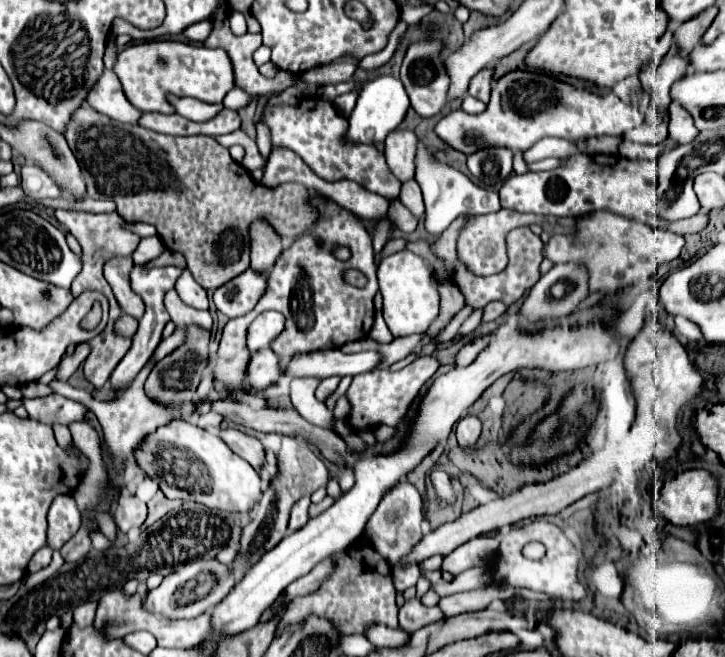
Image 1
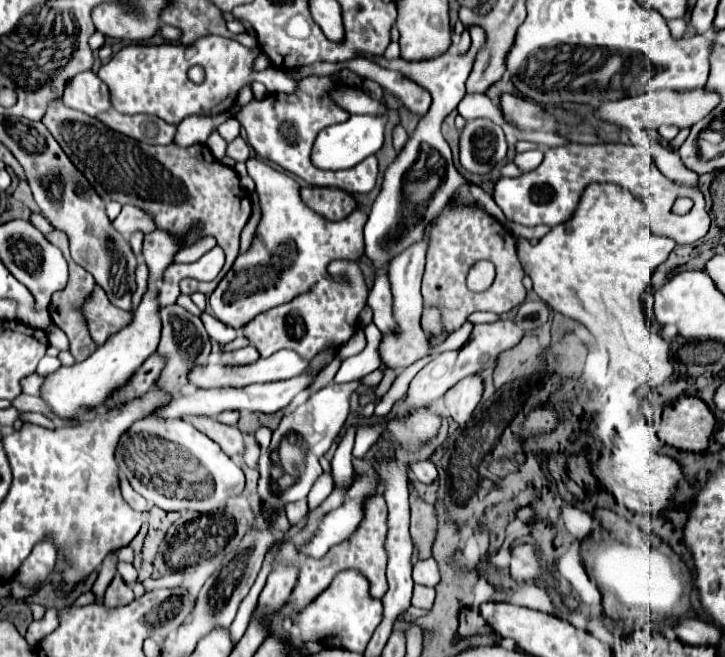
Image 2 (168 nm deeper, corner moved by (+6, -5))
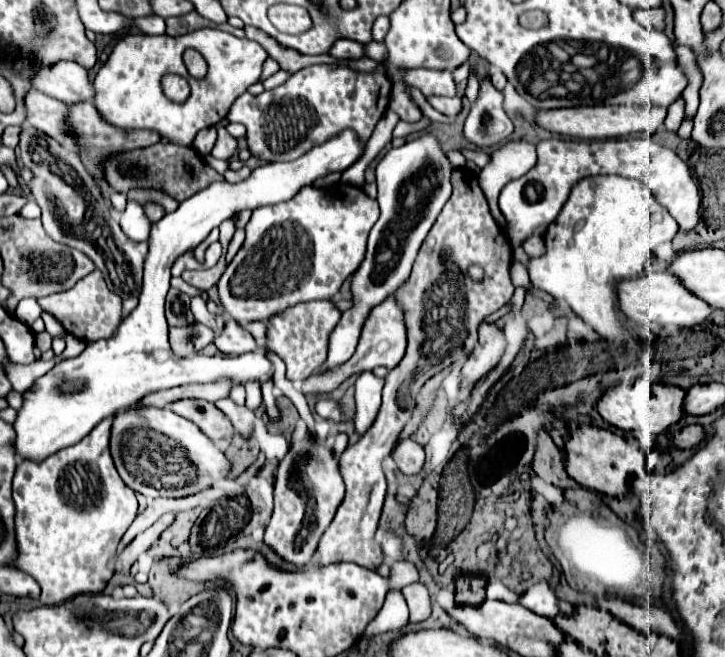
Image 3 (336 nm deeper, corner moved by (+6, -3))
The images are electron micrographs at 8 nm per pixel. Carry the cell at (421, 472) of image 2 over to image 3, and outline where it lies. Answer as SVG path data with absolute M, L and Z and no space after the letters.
M403 439L401 443L397 443L397 447L391 453L393 453L395 465L405 475L413 475L423 467L423 459L425 459L423 447L419 443L415 443L413 439Z

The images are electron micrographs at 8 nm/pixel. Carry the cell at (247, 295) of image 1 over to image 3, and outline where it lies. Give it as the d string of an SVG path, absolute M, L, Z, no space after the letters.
M335 183L327 189L305 187L289 203L259 207L257 211L253 211L251 221L245 227L247 237L243 247L237 251L235 259L229 263L229 267L217 283L223 309L239 323L267 321L269 317L297 303L333 299L339 293L343 281L361 265L367 235L377 219L377 201L367 197L361 187L351 183Z

